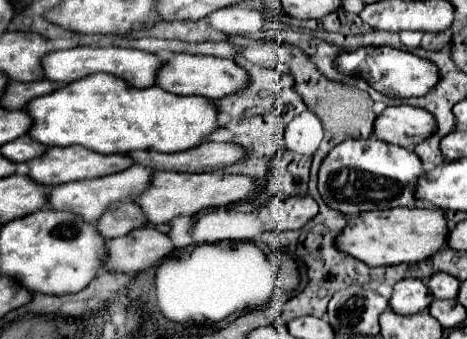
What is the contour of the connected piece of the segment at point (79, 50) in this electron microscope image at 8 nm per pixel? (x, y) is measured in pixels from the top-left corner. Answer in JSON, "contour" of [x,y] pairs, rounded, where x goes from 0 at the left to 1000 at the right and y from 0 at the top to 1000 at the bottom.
{"contour":[[[163,136],[150,147],[103,153],[90,171],[94,230],[111,236],[120,248],[146,248],[146,242],[158,242],[188,218],[201,218],[201,212],[227,212],[227,218],[261,230],[266,242],[274,242],[287,260],[317,260],[317,254],[325,254],[325,236],[334,236],[334,201],[343,201],[343,171],[334,159],[317,159],[317,153],[283,147],[283,142],[248,142],[248,136],[231,136],[231,142]]]}

